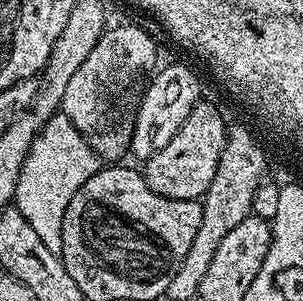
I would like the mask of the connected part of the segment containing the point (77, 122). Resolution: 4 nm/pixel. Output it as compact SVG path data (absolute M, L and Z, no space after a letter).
M119 25L116 29L104 29L97 47L89 51L85 63L81 63L73 79L69 79L61 112L104 162L118 162L122 158L119 156L130 150L133 117L129 109L127 113L127 92L146 69L154 70L154 65L154 39L139 25Z

